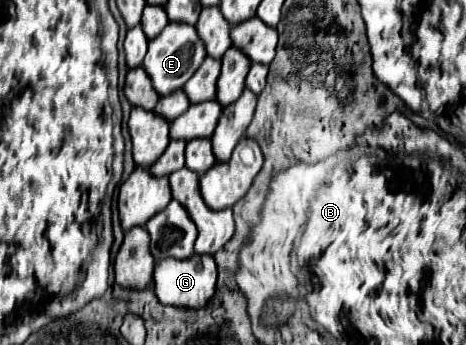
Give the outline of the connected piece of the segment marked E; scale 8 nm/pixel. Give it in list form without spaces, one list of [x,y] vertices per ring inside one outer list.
[[[168,24],[148,44],[148,52],[146,52],[146,58],[142,60],[142,68],[150,76],[154,90],[162,96],[162,94],[172,94],[174,90],[180,90],[190,80],[190,76],[198,70],[198,66],[204,62],[204,58],[206,58],[206,50],[204,50],[202,40],[198,38],[194,26]]]

